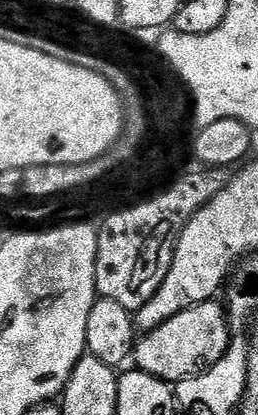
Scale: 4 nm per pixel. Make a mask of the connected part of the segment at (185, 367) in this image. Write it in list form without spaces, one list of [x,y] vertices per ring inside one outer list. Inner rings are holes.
[[[210,300],[179,312],[179,316],[171,316],[171,320],[159,324],[159,328],[142,333],[134,345],[131,358],[136,369],[144,374],[176,384],[215,366],[228,352],[230,337],[231,322],[226,307],[222,303],[220,306],[217,300]]]

